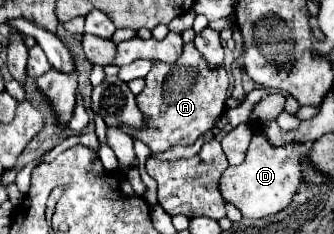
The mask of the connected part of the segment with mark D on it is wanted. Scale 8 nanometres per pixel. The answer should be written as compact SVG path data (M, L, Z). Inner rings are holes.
M253 124L253 140L245 160L239 166L229 166L221 176L221 194L233 202L243 218L271 216L289 206L301 184L301 160L307 156L307 144L287 144L275 148L267 142L267 136L259 124Z

